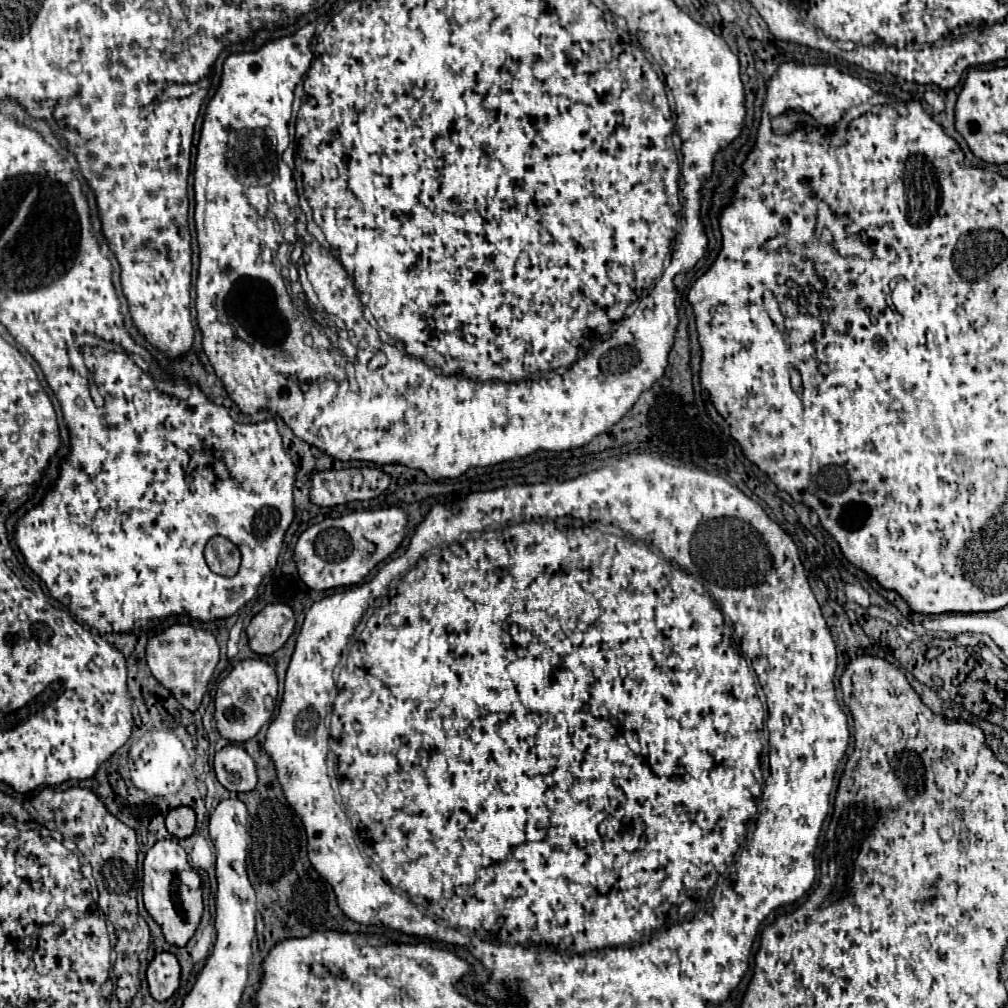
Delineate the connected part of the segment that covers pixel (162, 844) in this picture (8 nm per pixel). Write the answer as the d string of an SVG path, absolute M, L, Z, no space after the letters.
M176 839L158 841L152 849L148 849L144 859L144 887L142 897L148 915L162 927L162 933L170 945L186 945L188 939L194 935L200 917L202 917L202 891L188 889L178 879L178 871L190 871L186 851L178 845Z

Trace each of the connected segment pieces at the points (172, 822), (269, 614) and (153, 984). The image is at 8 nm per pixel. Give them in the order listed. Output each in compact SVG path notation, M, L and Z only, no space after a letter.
M176 807L166 815L166 829L170 835L184 839L190 837L196 827L196 815L190 807Z
M266 605L258 615L254 615L246 629L250 649L258 655L272 655L288 641L294 631L294 625L296 619L288 605Z
M168 951L158 953L150 961L146 977L150 985L150 995L156 1001L166 1001L168 997L172 997L172 993L180 985L180 965L178 965L176 955Z

